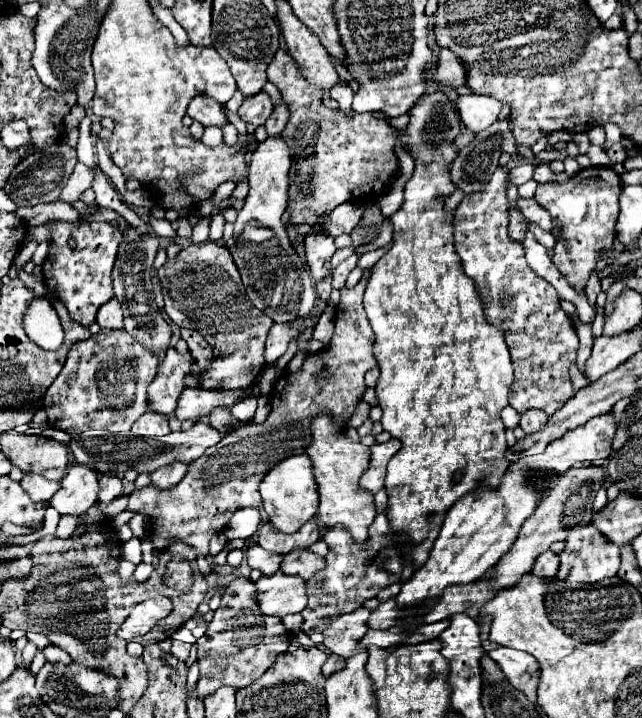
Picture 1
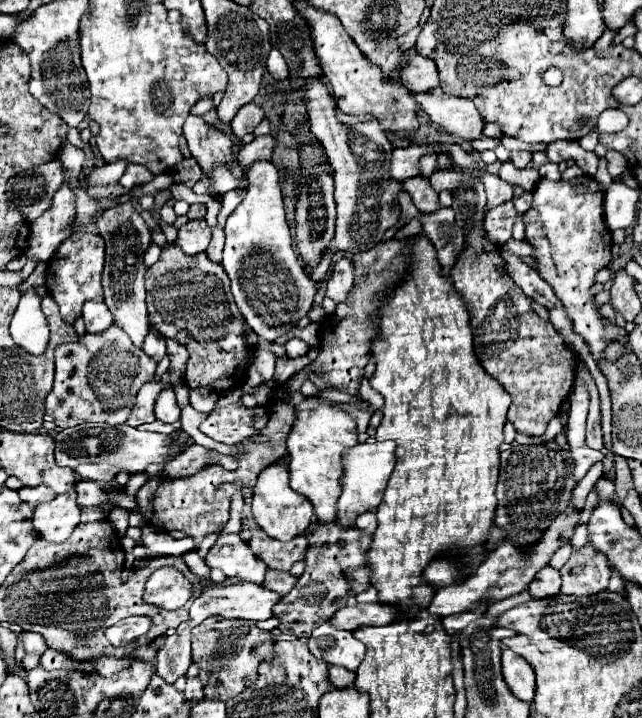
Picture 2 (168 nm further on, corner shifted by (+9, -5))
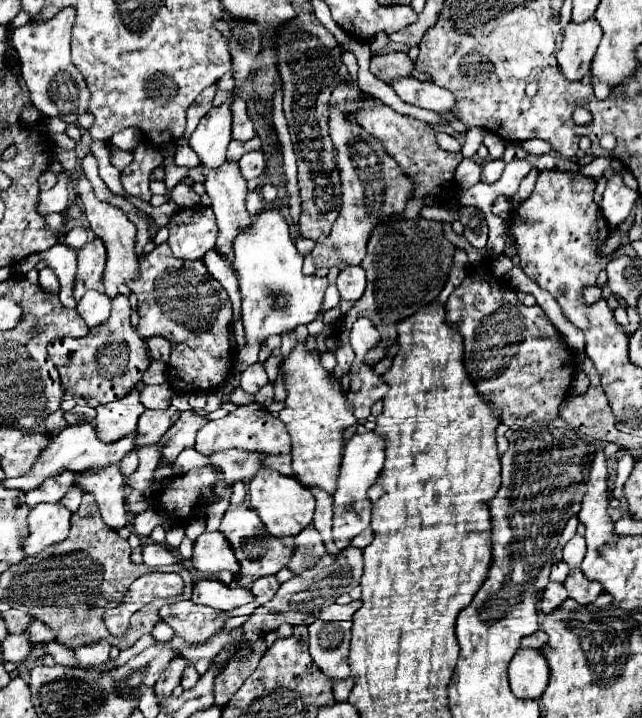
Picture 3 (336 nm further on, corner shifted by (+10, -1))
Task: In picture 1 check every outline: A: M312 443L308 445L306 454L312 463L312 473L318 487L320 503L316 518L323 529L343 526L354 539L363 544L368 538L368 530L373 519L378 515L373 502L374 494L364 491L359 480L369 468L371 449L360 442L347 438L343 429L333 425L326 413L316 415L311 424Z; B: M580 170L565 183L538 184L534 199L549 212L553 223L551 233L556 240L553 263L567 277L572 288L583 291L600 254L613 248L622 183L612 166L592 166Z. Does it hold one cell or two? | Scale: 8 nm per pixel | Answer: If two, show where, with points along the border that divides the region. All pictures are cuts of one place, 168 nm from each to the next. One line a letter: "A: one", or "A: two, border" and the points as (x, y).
A: one
B: one

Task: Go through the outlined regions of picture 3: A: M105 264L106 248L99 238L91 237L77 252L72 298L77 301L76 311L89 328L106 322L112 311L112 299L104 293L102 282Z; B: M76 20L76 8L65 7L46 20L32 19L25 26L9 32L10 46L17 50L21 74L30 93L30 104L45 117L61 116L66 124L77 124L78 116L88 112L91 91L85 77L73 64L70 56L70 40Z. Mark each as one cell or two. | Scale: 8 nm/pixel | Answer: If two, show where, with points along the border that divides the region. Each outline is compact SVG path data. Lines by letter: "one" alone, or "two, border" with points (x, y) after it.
A: two, border (103, 291), (88, 290), (78, 301)
B: one

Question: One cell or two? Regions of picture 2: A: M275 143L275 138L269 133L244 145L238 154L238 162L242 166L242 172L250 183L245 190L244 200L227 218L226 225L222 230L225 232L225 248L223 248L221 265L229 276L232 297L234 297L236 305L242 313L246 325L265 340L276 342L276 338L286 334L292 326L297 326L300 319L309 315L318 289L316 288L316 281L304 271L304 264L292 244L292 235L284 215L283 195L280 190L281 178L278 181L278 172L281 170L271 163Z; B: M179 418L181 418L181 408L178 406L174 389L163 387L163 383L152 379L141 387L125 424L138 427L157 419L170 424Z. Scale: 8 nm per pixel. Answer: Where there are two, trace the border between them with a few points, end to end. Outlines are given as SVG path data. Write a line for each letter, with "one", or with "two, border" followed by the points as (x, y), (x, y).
A: two, border (270, 161), (256, 161), (246, 171), (246, 175)
B: two, border (163, 387), (155, 397), (153, 405), (156, 419)

